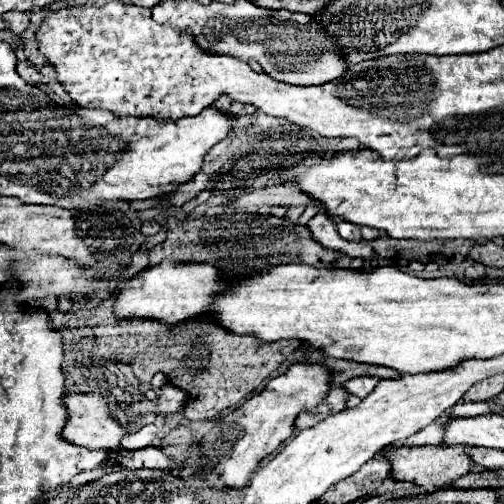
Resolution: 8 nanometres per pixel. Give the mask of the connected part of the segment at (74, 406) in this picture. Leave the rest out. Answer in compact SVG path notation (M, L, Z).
M71 394L65 398L65 406L69 408L69 420L63 430L63 438L85 448L109 448L109 450L123 450L121 438L125 438L127 424L121 424L117 418L109 414L109 404L101 394Z

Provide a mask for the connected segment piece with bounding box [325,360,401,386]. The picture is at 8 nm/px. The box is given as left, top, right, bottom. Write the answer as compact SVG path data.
M325 360L325 364L331 368L333 386L341 386L343 382L355 378L355 376L379 376L379 378L399 378L401 372L395 372L393 368L379 368L377 364L355 364L347 360Z

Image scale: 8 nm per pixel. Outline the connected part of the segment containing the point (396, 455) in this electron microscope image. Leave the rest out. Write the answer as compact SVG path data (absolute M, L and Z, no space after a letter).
M455 444L455 446L421 446L421 448L401 446L401 448L387 450L387 458L391 460L391 476L395 480L413 482L413 484L425 488L427 492L451 486L453 482L467 476L475 468L475 462L471 460L471 456L465 456L467 454L465 450L467 450L467 446L461 446L461 444Z

